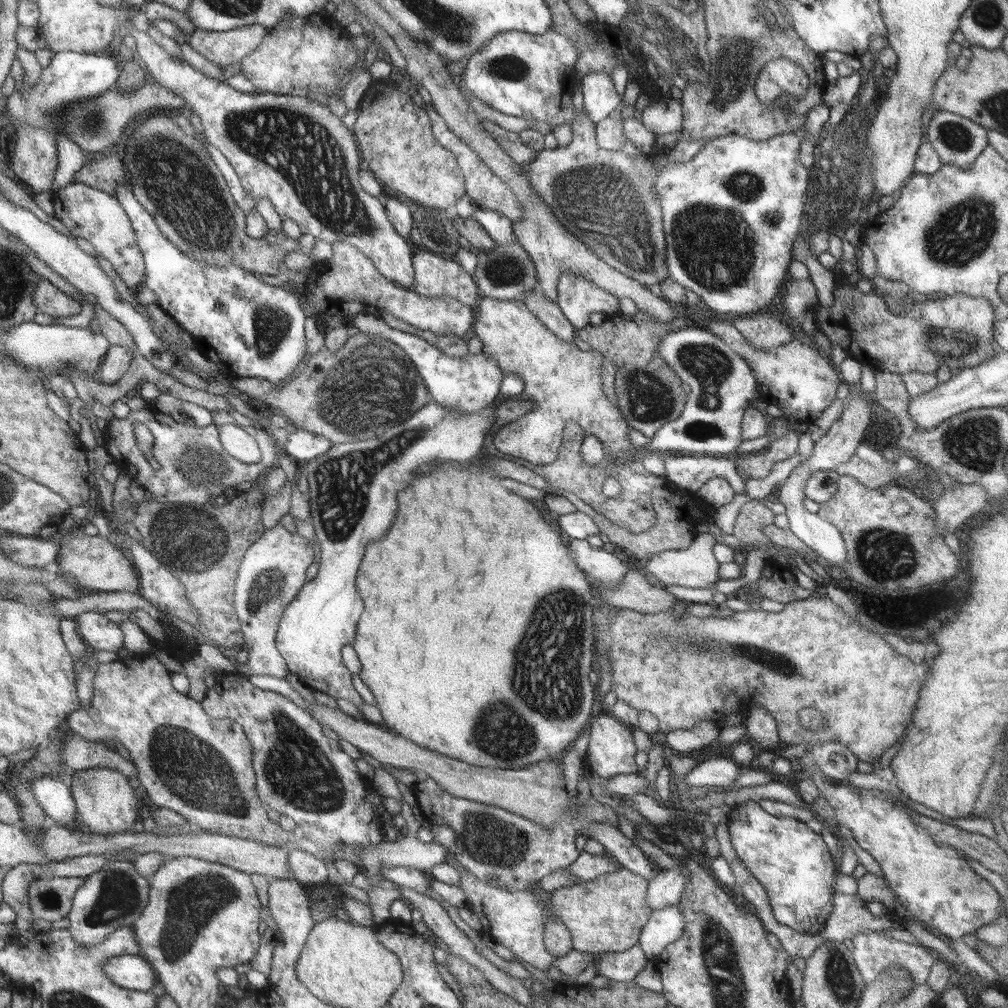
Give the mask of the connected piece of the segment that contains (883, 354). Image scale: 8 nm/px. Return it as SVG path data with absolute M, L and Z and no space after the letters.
M835 272L834 305L829 308L814 308L817 331L828 336L831 343L840 345L847 355L876 371L895 373L920 372L936 374L938 367L947 365L950 369L962 370L983 364L994 357L1001 348L995 343L994 324L997 321L993 305L986 297L972 297L965 294L939 297L925 302L911 302L900 315L892 314L882 295L878 292L864 294L860 292L853 278L844 272Z

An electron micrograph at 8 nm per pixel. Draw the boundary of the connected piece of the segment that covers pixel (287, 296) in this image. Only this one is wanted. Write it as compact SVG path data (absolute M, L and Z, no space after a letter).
M116 186L116 199L126 211L132 229L136 233L136 242L145 262L144 287L149 288L157 297L157 304L186 332L190 333L199 346L199 351L216 363L218 371L229 377L263 378L282 387L295 375L294 370L306 354L304 322L306 316L300 308L298 296L284 290L284 286L270 286L260 280L260 275L238 265L212 265L206 261L192 259L184 251L172 244L160 231L154 217L126 186Z

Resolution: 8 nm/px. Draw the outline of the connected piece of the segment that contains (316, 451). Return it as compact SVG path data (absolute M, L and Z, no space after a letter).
M297 429L290 433L285 443L285 454L296 462L299 460L313 461L316 457L329 451L334 443L316 434Z

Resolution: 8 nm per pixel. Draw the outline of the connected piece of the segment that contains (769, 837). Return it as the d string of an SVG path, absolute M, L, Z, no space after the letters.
M748 800L746 803L738 806L734 806L732 812L729 814L728 832L730 832L730 841L733 850L736 852L740 861L746 865L746 868L762 883L762 886L766 889L768 893L768 899L770 899L770 905L772 905L772 911L774 912L774 917L778 922L784 924L788 928L792 928L796 932L802 932L806 934L816 935L824 931L824 926L826 926L826 918L830 916L830 912L833 912L834 902L832 902L832 882L834 882L834 866L832 866L833 858L830 858L830 852L822 840L821 834L816 834L814 830L810 830L806 823L798 822L794 818L776 818L776 816L771 816L766 813L760 806L760 802Z

